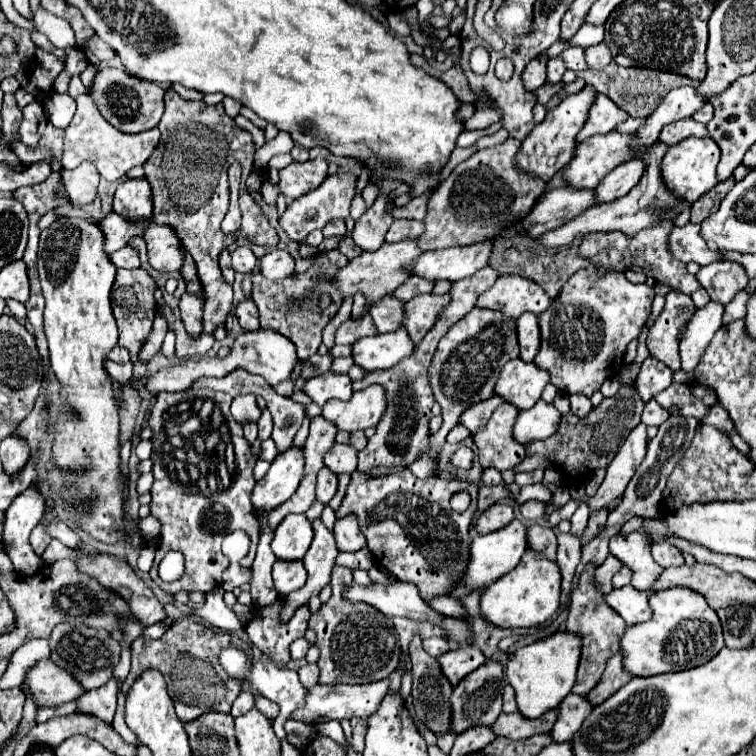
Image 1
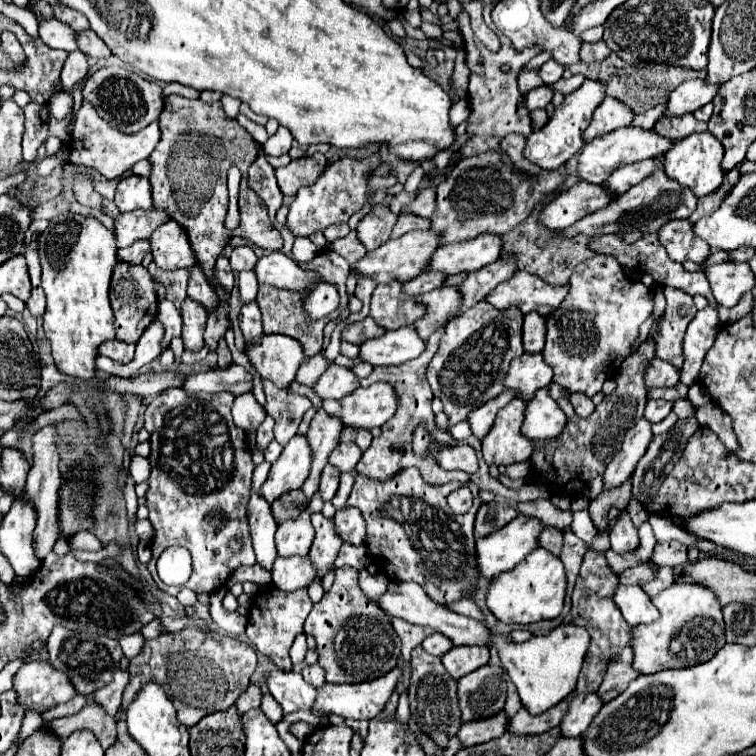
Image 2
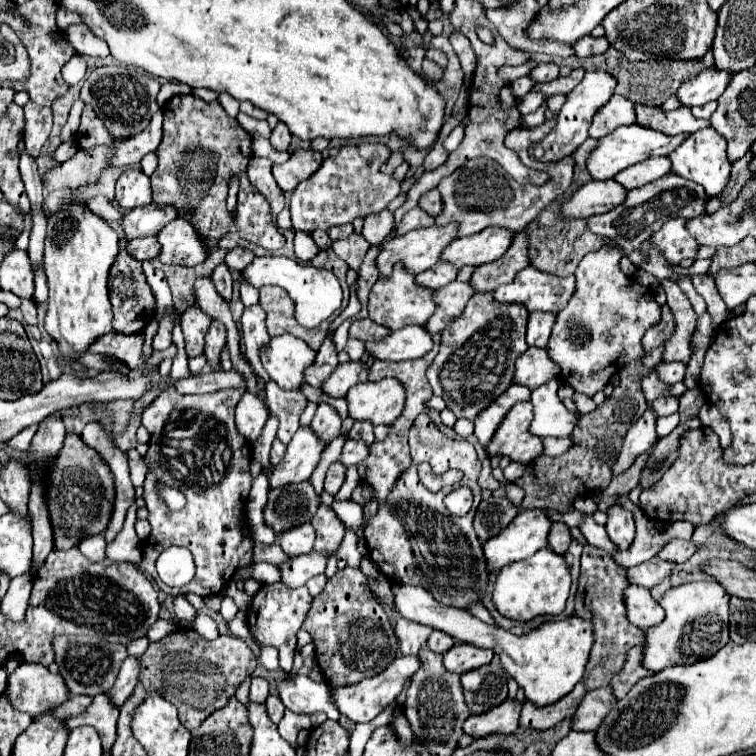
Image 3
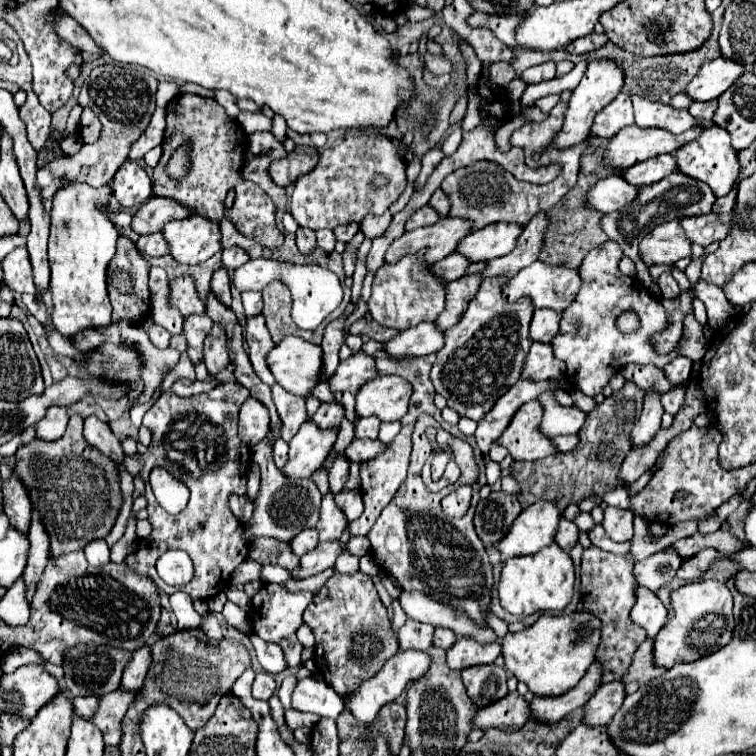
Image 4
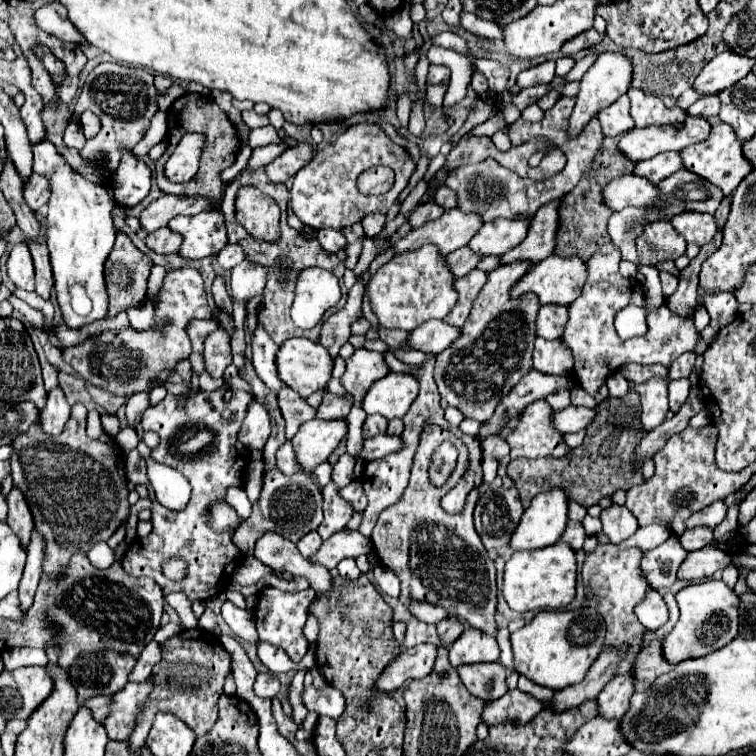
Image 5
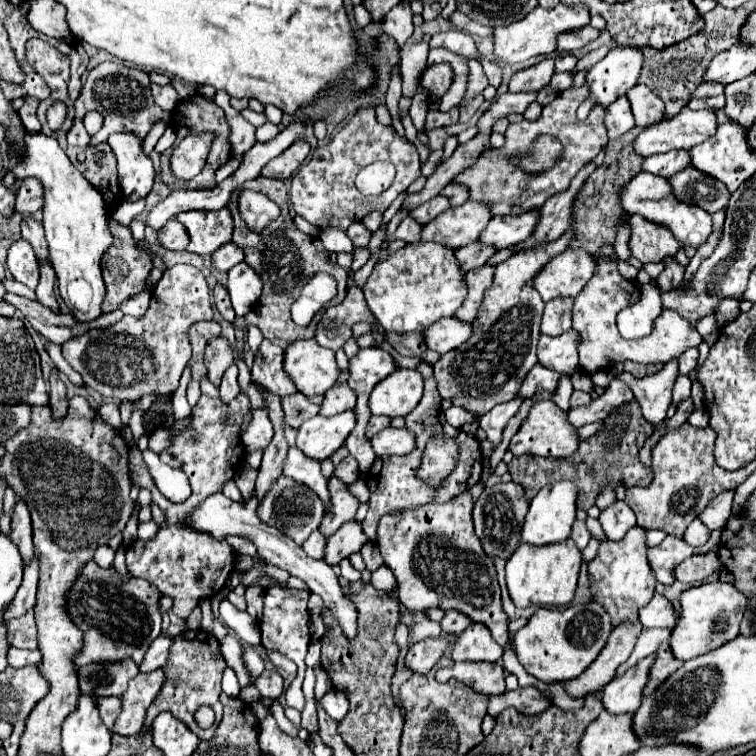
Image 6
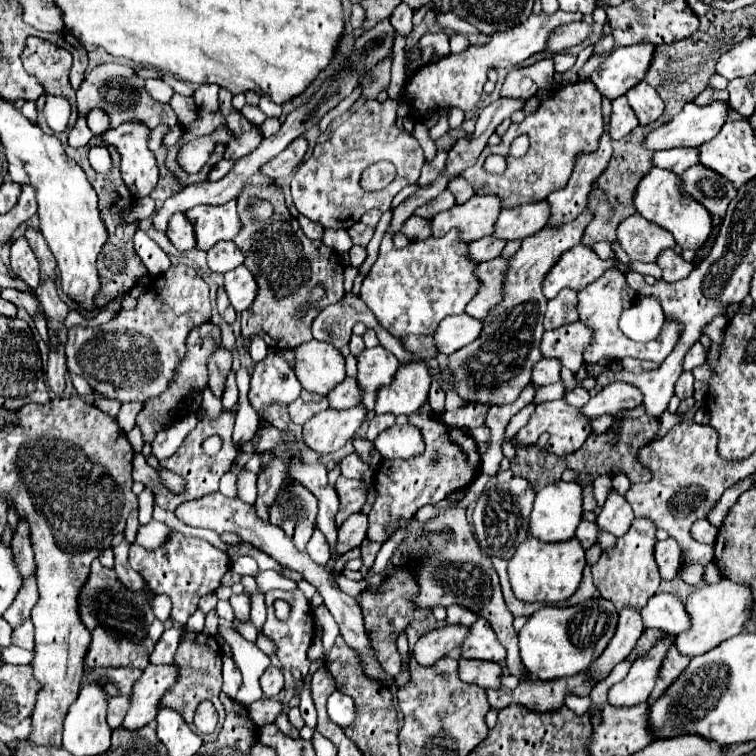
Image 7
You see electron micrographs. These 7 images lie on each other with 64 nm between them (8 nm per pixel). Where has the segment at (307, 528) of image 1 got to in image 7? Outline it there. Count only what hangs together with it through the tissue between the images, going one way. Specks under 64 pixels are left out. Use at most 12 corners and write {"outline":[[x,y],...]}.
{"outline":[[314,530],[306,552],[318,564],[330,562],[330,544]]}

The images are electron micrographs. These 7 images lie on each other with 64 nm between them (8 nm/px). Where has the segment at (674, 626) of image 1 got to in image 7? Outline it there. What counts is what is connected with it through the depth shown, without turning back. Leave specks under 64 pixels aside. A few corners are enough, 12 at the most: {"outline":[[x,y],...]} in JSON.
{"outline":[[722,578],[690,592],[680,654],[698,656],[742,632],[748,586]]}

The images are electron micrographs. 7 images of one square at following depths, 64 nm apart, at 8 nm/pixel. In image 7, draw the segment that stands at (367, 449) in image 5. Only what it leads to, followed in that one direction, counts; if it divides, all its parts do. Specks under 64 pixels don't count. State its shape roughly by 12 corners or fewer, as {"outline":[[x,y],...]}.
{"outline":[[390,426],[374,440],[382,458],[422,452],[422,434]]}

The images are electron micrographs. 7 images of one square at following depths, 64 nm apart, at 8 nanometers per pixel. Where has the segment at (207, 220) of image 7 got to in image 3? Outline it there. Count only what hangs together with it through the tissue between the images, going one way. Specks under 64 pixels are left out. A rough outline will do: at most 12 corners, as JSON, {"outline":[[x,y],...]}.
{"outline":[[184,218],[158,232],[158,260],[196,266],[206,260],[204,242]]}

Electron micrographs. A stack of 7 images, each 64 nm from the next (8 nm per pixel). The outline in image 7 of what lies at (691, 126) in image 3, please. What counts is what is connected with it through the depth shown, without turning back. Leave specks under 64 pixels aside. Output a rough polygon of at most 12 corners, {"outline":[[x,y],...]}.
{"outline":[[646,82],[626,98],[640,124],[662,116],[662,98]]}

